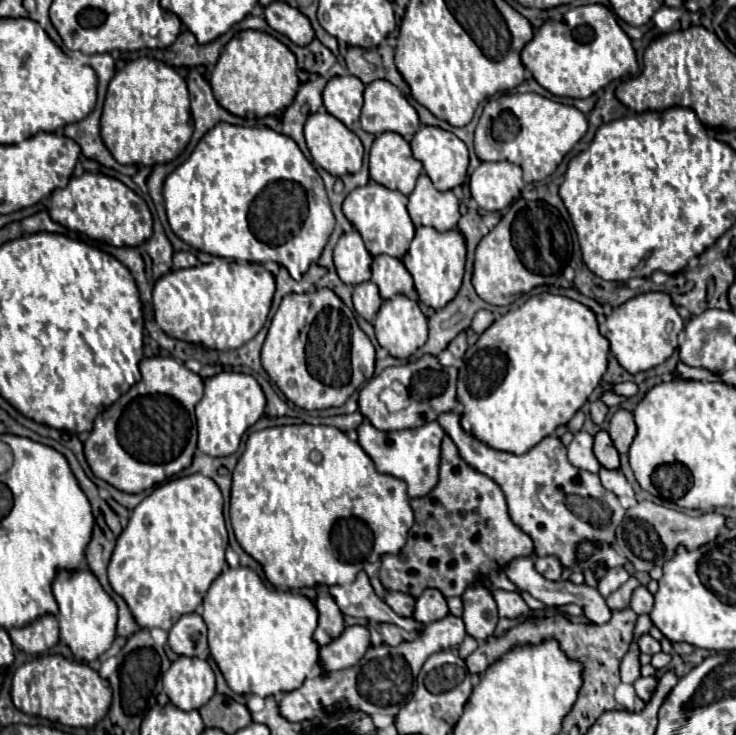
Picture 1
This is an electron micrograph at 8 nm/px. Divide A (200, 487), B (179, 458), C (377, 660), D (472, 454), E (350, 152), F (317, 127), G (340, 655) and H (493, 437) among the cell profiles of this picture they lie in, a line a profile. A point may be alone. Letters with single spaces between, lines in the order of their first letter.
A
B
C
D
E F
G
H

